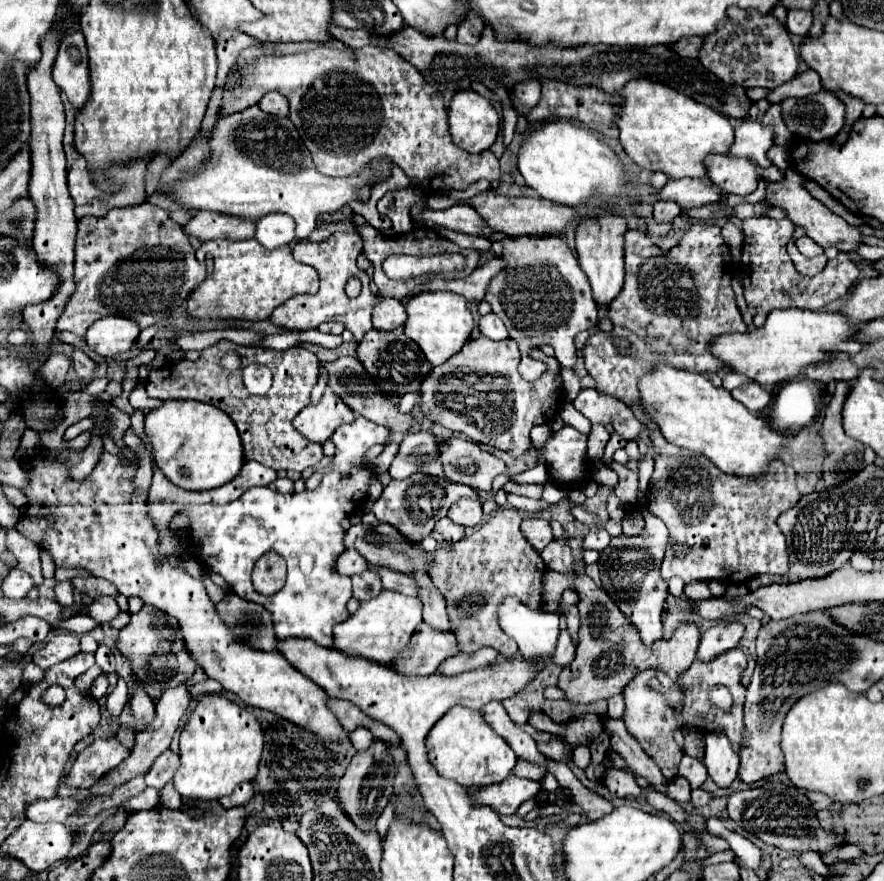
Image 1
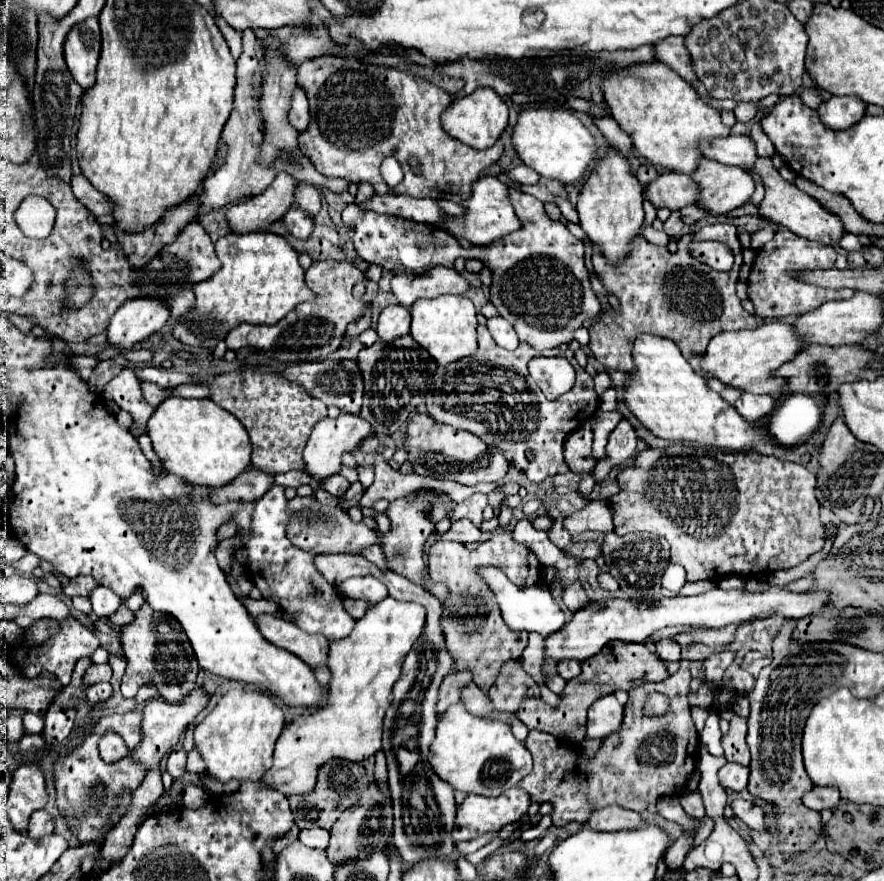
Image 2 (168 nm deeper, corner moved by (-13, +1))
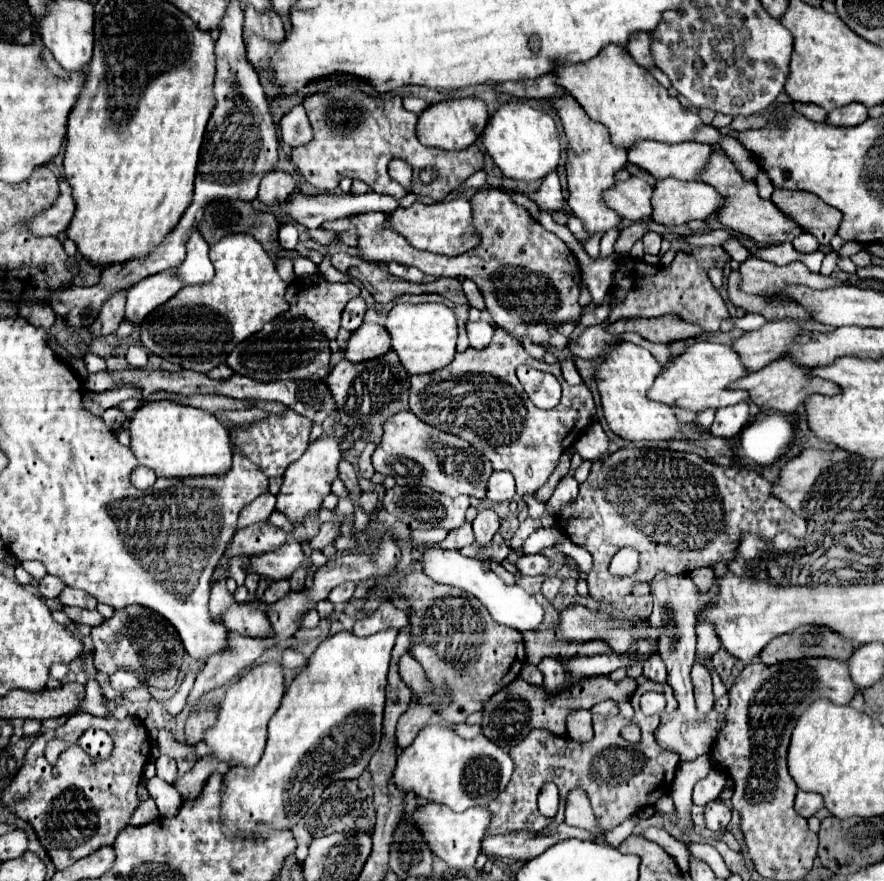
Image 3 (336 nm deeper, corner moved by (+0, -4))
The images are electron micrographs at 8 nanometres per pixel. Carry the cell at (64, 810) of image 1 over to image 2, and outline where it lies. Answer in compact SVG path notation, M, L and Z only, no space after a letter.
M39 809L39 811L35 811L31 815L31 821L29 821L29 829L27 831L29 831L29 835L33 839L39 839L43 835L53 833L53 829L55 829L55 821L53 821L53 815L49 811Z

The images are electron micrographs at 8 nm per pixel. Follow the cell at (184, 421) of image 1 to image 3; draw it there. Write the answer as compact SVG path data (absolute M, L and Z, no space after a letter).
M152 402L136 410L128 424L130 450L156 476L212 476L228 472L232 444L226 428L206 410L176 402Z

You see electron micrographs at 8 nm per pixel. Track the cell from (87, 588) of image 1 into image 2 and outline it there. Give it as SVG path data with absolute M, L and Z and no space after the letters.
M75 577L75 579L71 579L69 581L69 585L67 587L63 587L63 591L65 591L65 595L69 595L69 597L77 597L77 595L83 595L83 597L89 597L91 595L91 591L97 587L99 583L93 579L93 577Z

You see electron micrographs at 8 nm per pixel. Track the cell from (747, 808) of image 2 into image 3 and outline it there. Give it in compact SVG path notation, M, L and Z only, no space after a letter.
M714 800L712 804L704 806L704 820L708 830L724 830L730 822L730 808L722 800Z

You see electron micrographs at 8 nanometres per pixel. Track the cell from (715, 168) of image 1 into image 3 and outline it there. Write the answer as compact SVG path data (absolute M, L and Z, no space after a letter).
M666 178L666 180L660 180L654 188L654 194L652 194L652 206L654 206L654 212L652 212L652 220L656 224L662 224L666 228L672 228L672 226L680 226L680 224L686 224L690 220L706 220L710 214L714 214L720 206L724 204L724 198L708 184L704 182L698 182L698 180L692 180L692 182L682 182L682 180L674 180L674 178Z

